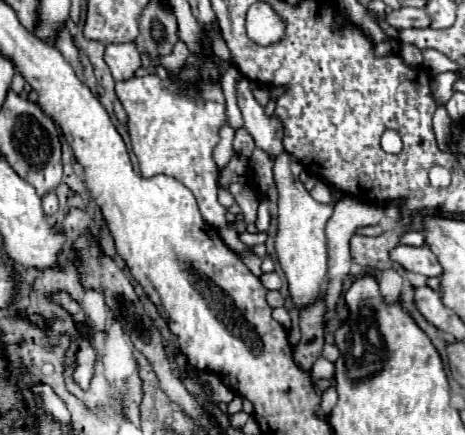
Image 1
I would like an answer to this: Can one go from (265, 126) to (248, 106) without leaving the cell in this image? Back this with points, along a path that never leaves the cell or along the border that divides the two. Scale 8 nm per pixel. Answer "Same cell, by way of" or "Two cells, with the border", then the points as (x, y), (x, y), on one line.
Same cell, by way of (251, 122)

